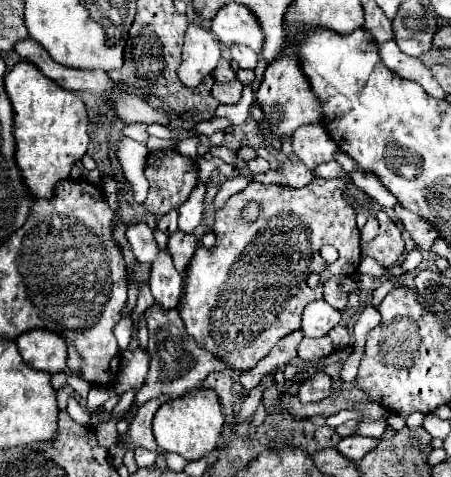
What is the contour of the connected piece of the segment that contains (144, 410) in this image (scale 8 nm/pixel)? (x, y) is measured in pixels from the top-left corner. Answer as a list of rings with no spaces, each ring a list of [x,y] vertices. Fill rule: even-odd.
[[[158,397],[156,401],[148,401],[146,405],[142,405],[134,417],[134,421],[130,423],[130,429],[128,433],[124,435],[124,441],[122,441],[122,447],[128,447],[128,449],[136,449],[136,447],[142,447],[142,449],[148,449],[148,451],[156,451],[158,445],[154,441],[154,435],[152,435],[152,417],[154,413],[158,411],[158,407],[166,401],[168,397]]]

